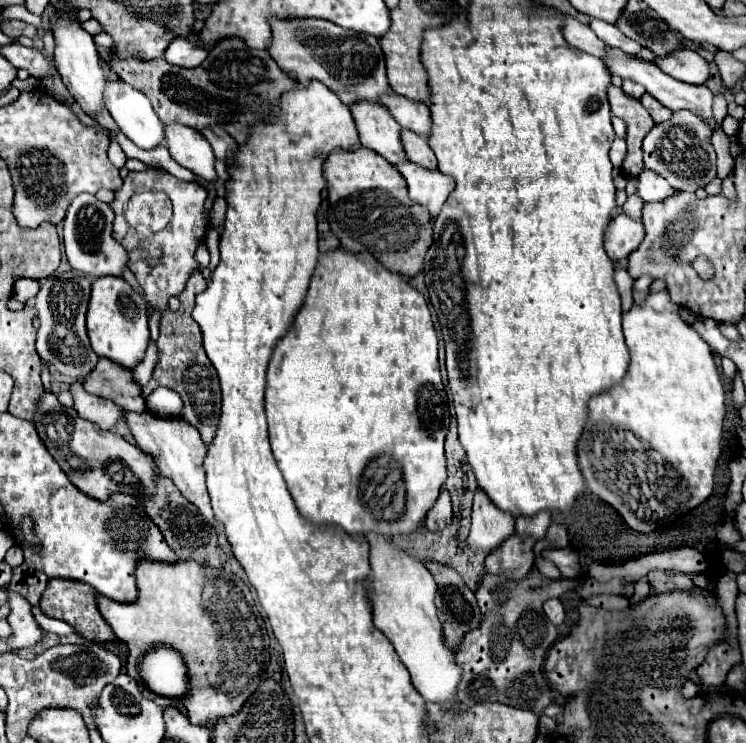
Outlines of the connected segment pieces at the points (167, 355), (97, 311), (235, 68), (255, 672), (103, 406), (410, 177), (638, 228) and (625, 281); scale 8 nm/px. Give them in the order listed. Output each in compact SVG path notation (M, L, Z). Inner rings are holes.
M194 272L188 278L188 284L184 292L178 296L180 298L180 308L178 312L166 310L162 320L160 320L160 336L158 336L158 348L160 348L160 362L158 368L154 368L152 380L142 388L142 398L148 398L158 386L172 388L178 392L184 400L184 410L182 418L196 426L200 430L200 436L204 444L208 444L214 436L216 424L218 424L218 414L220 414L220 386L218 386L218 376L214 366L210 364L204 348L202 348L202 332L196 320L192 318L194 310L194 298L202 290L206 290L206 280L202 278L200 272Z
M102 276L92 282L92 296L90 296L86 324L88 324L88 338L92 350L98 356L104 356L128 370L140 362L150 342L148 312L144 308L144 302L122 278Z
M232 38L232 40L222 40L218 42L208 58L198 66L198 68L178 68L178 66L170 66L164 56L162 58L154 58L154 60L108 60L110 68L120 76L120 80L128 82L130 86L138 88L144 96L150 98L156 114L160 116L160 120L164 124L184 124L190 126L196 132L202 132L204 128L212 128L212 126L222 126L240 146L248 142L250 138L250 128L260 124L260 122L272 122L272 116L276 118L280 114L280 98L284 92L294 90L298 84L286 76L286 72L282 72L282 68L274 62L274 58L270 58L270 54L266 50L256 50L256 48L248 48L244 44L244 40L240 38Z
M142 560L138 562L136 580L138 580L140 596L134 604L120 604L110 598L102 598L98 594L100 614L110 624L114 634L122 642L126 642L128 648L132 650L132 656L128 656L128 664L126 664L128 674L138 680L136 674L138 656L146 652L152 644L170 644L172 648L182 652L184 662L188 666L190 692L184 700L184 708L188 712L190 722L200 726L202 724L212 726L218 718L238 714L238 710L242 710L246 700L260 686L260 672L264 678L266 666L270 662L270 640L264 624L264 614L260 614L250 588L228 570L212 570L196 562L162 564L162 562Z
M80 382L72 384L70 390L74 394L76 412L86 420L96 422L102 430L110 430L116 422L120 422L124 418L124 410L120 406L116 406L114 402L110 402L106 398L88 394Z
M404 162L402 166L398 166L398 172L408 182L410 200L428 210L430 218L434 220L442 210L448 194L454 190L454 180L440 174L438 170L428 170L412 162Z
M616 214L610 226L606 228L606 252L614 262L620 262L630 256L644 240L642 222L634 222L626 214Z
M616 264L616 286L620 290L622 296L622 310L630 310L632 308L632 278L628 276L628 272L624 268L620 268L620 264Z

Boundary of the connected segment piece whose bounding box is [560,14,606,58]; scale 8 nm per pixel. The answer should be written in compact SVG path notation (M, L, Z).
M560 14L560 16L562 16L562 34L568 40L568 44L572 44L574 48L578 48L582 52L588 52L592 56L602 58L602 54L604 54L602 48L606 44L590 30L590 26L582 24L580 20L576 20L568 14Z

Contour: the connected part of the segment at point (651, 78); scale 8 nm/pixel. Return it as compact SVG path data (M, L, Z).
M606 48L606 56L602 58L602 62L606 64L608 72L614 76L620 76L622 80L634 80L638 84L642 84L646 88L648 94L652 94L660 104L664 104L670 110L692 110L696 114L702 114L702 118L714 122L712 118L712 92L706 86L690 86L684 82L678 82L676 78L670 78L668 74L664 74L662 70L658 70L658 66L654 66L654 62L642 60L638 56L630 56L618 48Z

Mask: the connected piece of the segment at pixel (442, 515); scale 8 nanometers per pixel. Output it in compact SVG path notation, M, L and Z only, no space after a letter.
M446 490L440 492L440 498L436 500L436 504L432 506L432 510L426 514L424 518L424 526L430 532L440 532L444 530L452 520L452 506L450 506L450 496Z

